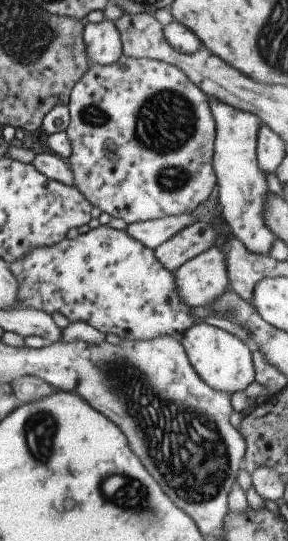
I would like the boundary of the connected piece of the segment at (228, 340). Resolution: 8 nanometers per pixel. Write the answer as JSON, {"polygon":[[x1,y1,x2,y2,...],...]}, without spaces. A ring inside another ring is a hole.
{"polygon":[[193,324,183,333,180,342,189,365,211,389,232,394,235,391,243,391,254,381,251,348,231,333,209,324]]}

